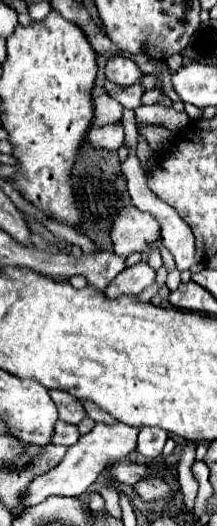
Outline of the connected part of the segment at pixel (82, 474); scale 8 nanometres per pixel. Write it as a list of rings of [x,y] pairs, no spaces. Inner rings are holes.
[[[97,423],[93,427],[93,431],[89,431],[87,435],[81,435],[81,439],[67,449],[63,461],[53,467],[51,471],[47,471],[45,475],[39,475],[37,479],[33,479],[23,495],[25,507],[37,505],[41,501],[45,501],[51,495],[69,495],[69,497],[79,497],[83,495],[99,477],[99,473],[111,465],[113,461],[125,459],[131,451],[135,451],[137,445],[137,427],[129,427],[125,423],[115,423],[115,425],[107,425],[107,423]]]

